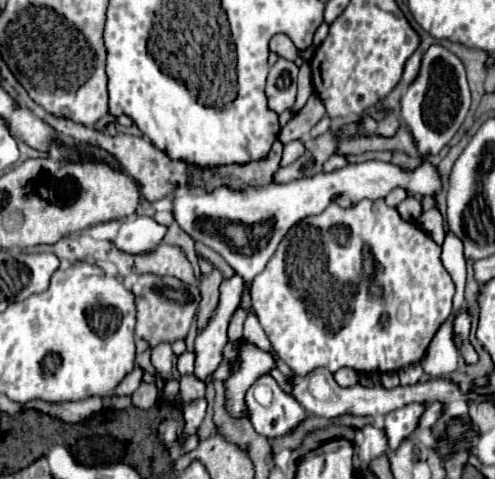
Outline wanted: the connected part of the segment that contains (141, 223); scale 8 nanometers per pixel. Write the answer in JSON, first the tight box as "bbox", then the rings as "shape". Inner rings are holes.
{"bbox":[113,215,167,255],"shape":[[[135,215],[123,221],[113,243],[117,249],[129,255],[147,255],[147,251],[155,251],[155,247],[163,241],[167,227],[157,223],[149,215]]]}

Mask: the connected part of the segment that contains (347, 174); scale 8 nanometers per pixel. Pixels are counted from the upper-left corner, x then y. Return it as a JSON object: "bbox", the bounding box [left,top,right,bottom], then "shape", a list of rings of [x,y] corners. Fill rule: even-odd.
{"bbox":[175,161,441,281],"shape":[[[363,161],[363,163],[355,163],[355,165],[347,165],[343,169],[337,169],[333,173],[319,173],[313,177],[303,177],[303,179],[295,179],[291,183],[271,183],[267,187],[245,187],[243,191],[231,191],[227,187],[219,187],[215,189],[211,195],[203,193],[203,191],[193,191],[195,195],[175,195],[175,219],[181,225],[181,229],[185,233],[189,233],[195,241],[201,241],[205,245],[209,245],[211,249],[215,249],[217,253],[223,255],[223,259],[245,279],[245,281],[253,281],[253,277],[263,271],[263,267],[267,265],[267,261],[271,259],[271,255],[275,253],[275,247],[279,245],[279,241],[285,237],[285,233],[299,221],[305,219],[309,215],[319,215],[335,197],[335,201],[341,207],[353,207],[355,203],[359,203],[361,199],[383,199],[391,189],[395,187],[403,187],[409,193],[419,193],[419,195],[437,195],[441,193],[441,175],[437,171],[435,165],[431,165],[429,161],[423,161],[419,167],[405,171],[399,165],[393,163],[385,163],[385,161]],[[229,223],[233,223],[233,227],[241,227],[241,237],[229,237]]]}

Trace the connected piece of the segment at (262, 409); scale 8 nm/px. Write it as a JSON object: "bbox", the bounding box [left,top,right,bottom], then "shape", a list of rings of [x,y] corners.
{"bbox":[245,375,305,439],"shape":[[[263,375],[263,379],[251,385],[245,403],[251,425],[267,439],[285,435],[305,419],[303,407],[285,393],[271,375]]]}

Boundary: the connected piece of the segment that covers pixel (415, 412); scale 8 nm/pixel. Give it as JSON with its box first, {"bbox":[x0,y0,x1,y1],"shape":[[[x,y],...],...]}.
{"bbox":[385,403,423,451],"shape":[[[409,403],[401,409],[389,411],[385,415],[385,433],[389,437],[389,449],[395,451],[399,443],[417,429],[417,421],[423,413],[423,405],[419,403]]]}

